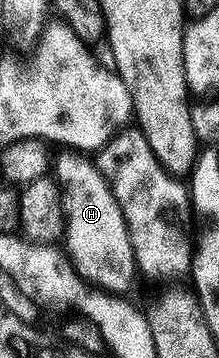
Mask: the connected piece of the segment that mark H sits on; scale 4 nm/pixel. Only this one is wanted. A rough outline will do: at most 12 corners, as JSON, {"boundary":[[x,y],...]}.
{"boundary":[[65,149],[55,178],[63,247],[92,286],[125,293],[138,274],[109,180]]}

